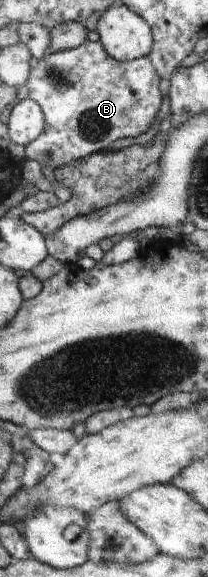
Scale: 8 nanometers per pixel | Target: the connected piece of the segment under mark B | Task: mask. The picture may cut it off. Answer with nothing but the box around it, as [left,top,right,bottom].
[25,39,161,167]

